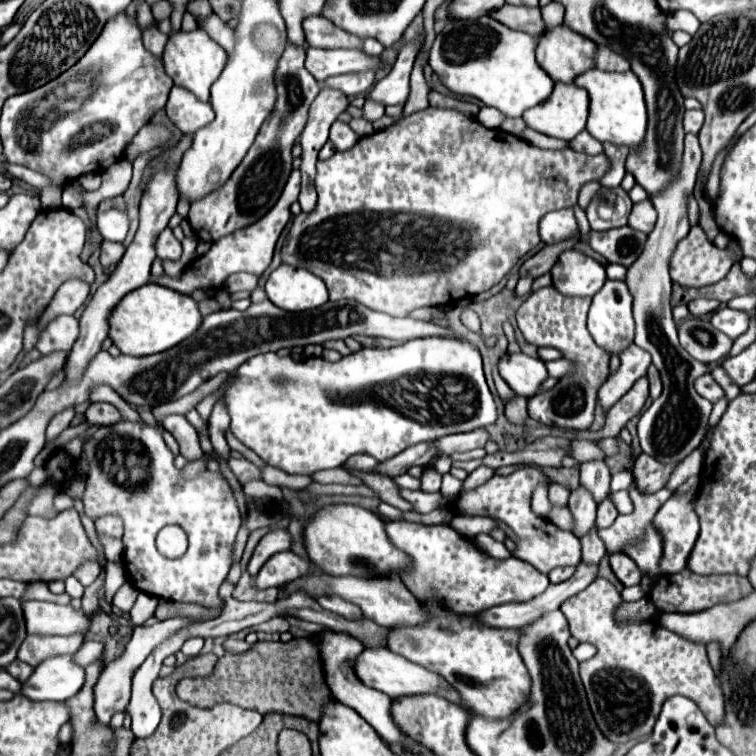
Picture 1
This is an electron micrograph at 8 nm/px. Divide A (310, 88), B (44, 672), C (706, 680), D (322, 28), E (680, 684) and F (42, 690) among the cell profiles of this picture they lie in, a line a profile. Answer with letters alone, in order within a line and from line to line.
A
B F
C E
D

